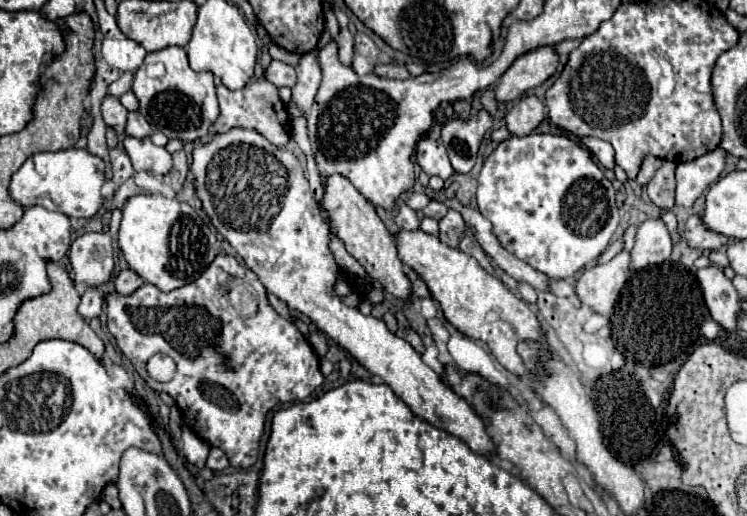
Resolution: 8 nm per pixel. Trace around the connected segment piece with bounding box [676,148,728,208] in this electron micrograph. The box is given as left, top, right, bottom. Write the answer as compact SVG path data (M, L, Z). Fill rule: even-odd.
M716 148L696 160L680 162L676 168L676 204L690 208L696 198L720 178L722 170L726 168L726 156L726 150Z

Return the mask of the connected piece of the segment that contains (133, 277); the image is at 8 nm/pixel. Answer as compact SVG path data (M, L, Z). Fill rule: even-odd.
M126 268L126 270L120 270L120 274L116 276L116 282L114 282L114 286L116 286L116 292L120 292L120 294L132 294L136 288L140 288L144 284L144 280L134 272L134 270L130 270L130 268Z

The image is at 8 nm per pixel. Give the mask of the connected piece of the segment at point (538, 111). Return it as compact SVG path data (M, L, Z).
M536 96L520 98L506 114L506 126L514 136L528 136L544 120L544 104Z

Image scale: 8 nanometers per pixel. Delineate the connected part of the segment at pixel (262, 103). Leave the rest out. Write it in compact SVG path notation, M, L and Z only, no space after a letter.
M250 80L248 86L242 90L228 90L226 86L218 86L218 102L220 102L220 116L214 124L214 132L228 132L232 128L250 128L260 132L270 144L284 146L290 140L290 126L286 106L280 102L278 88L268 80Z

